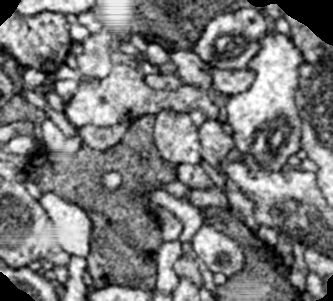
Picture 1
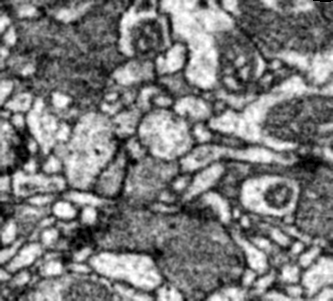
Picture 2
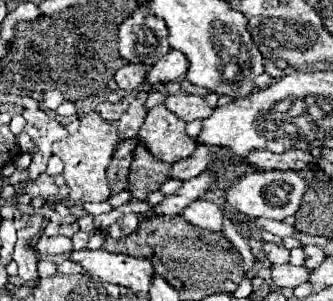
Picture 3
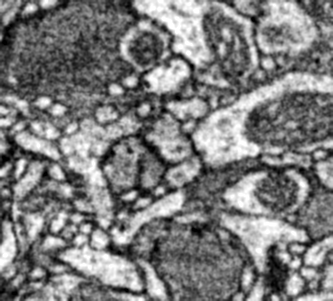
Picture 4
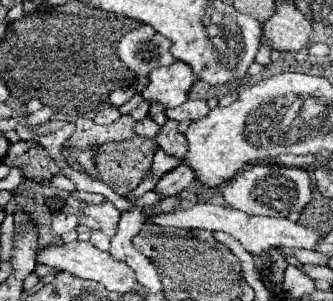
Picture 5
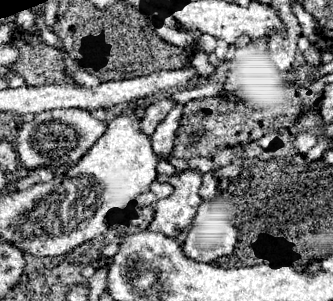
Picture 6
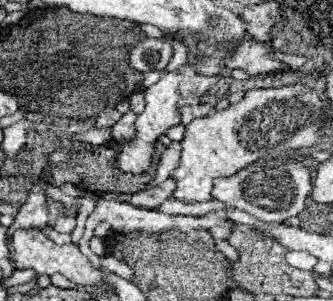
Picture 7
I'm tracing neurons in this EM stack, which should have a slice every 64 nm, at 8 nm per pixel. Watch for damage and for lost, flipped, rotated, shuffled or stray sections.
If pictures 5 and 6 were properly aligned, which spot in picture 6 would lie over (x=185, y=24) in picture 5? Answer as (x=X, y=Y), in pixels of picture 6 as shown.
(x=181, y=278)

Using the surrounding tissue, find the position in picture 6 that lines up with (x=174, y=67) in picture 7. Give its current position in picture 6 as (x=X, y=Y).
(x=181, y=233)

